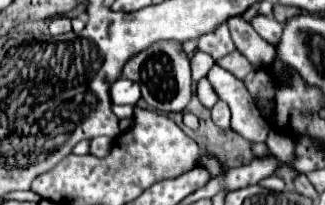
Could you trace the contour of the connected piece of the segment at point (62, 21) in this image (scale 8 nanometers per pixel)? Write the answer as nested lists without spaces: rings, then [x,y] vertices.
[[[54,18],[50,22],[50,34],[64,34],[64,32],[70,32],[72,26],[70,26],[70,20],[68,18]]]

